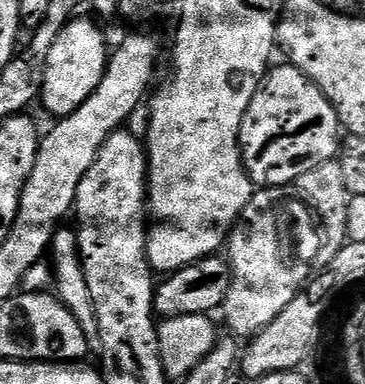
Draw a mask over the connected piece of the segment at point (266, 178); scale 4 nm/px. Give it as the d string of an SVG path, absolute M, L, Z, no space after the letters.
M275 64L262 78L238 136L246 172L258 187L293 186L304 171L335 160L340 152L340 122L333 103L296 66L281 64Z

